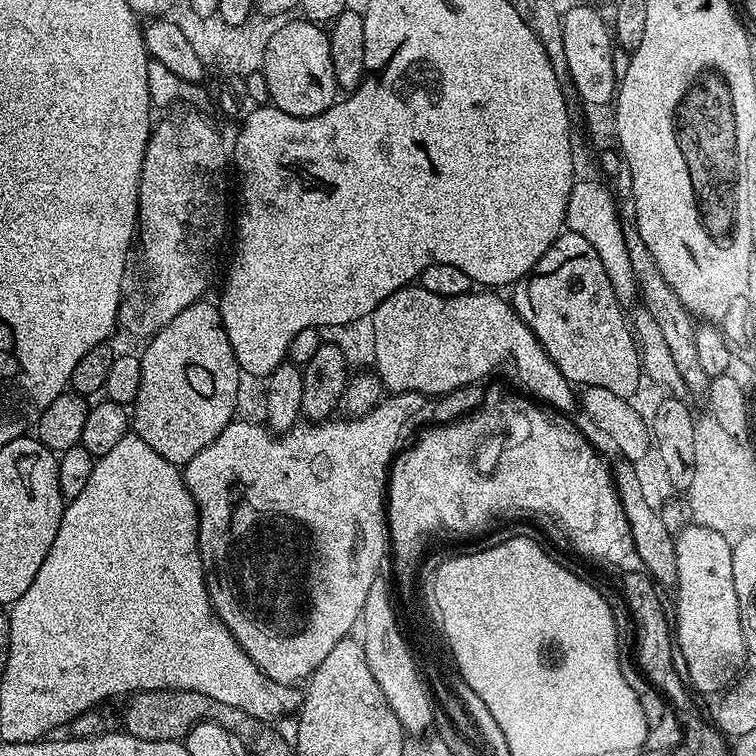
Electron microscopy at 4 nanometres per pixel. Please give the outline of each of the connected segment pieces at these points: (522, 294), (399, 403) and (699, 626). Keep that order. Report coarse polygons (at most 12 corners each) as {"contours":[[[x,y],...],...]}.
{"contours":[[[561,232],[512,307],[571,384],[635,397],[634,328]],[[426,404],[273,434],[233,419],[182,475],[220,621],[300,686],[389,555]],[[676,537],[674,644],[697,693],[745,671],[732,547]]]}

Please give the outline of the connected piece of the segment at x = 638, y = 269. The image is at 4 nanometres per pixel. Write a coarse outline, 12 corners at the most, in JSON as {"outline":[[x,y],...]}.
{"outline":[[625,231],[643,307],[658,323],[683,387],[705,397],[691,312],[654,262]]}

